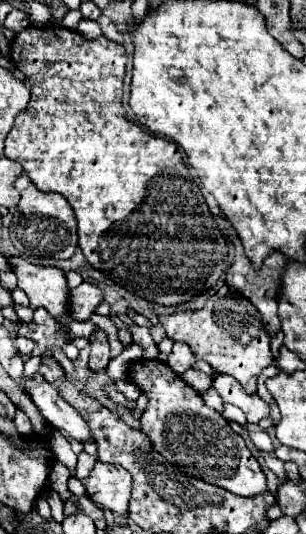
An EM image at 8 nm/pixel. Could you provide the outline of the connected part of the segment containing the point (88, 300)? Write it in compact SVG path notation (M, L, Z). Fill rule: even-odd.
M81 283L71 289L71 317L77 321L87 321L89 315L103 301L103 291L93 283Z

